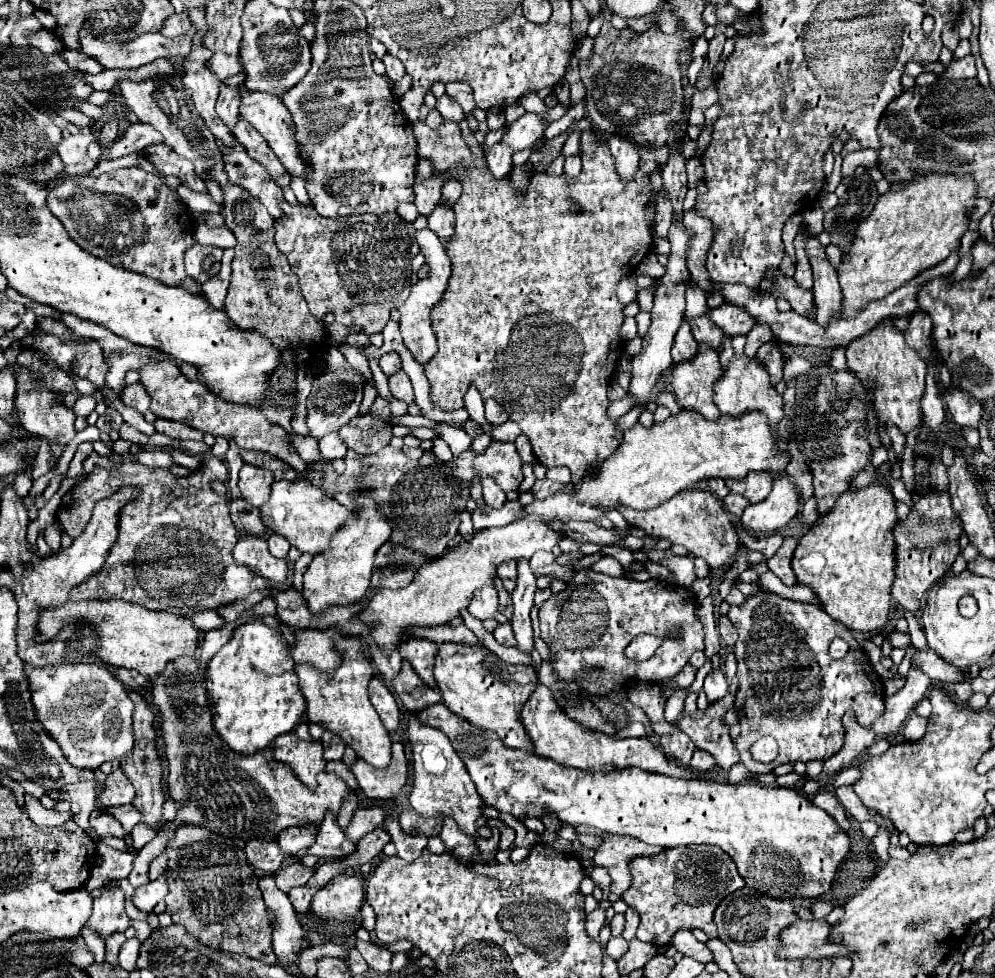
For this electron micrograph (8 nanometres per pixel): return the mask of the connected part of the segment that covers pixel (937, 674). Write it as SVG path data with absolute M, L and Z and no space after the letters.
M916 651L916 657L912 657L912 665L922 669L934 683L962 683L966 679L966 671L958 669L954 665L948 665L944 659L940 659L936 653L930 651Z

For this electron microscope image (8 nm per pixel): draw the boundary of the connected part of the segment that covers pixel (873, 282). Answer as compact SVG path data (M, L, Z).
M928 175L918 177L910 183L892 185L892 189L882 195L870 215L858 225L858 231L852 239L852 247L844 253L842 263L838 267L838 281L844 293L842 301L842 319L856 317L870 301L886 297L888 293L902 287L906 281L916 277L918 273L938 265L950 253L960 247L960 239L968 229L968 209L976 201L976 183L972 177L956 177L956 175Z

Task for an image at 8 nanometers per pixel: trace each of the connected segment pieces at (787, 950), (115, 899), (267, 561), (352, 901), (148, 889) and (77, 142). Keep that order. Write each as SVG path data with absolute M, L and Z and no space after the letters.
M794 921L780 933L780 949L776 957L780 959L822 959L822 957L846 957L844 945L828 943L828 933L832 925L826 921Z
M120 887L104 891L98 899L94 899L94 911L88 925L94 927L102 939L130 927L130 917L124 909L124 891Z
M254 535L240 537L236 547L232 549L232 557L238 565L250 567L256 575L272 583L282 583L286 579L286 573L288 573L286 561L274 557L268 551L268 545L262 537L254 537Z
M338 875L338 877L332 877L328 885L316 893L316 897L312 899L312 913L318 917L332 917L332 919L340 919L344 915L354 917L360 911L362 901L364 901L362 877L360 875Z
M162 875L156 881L150 881L148 885L142 885L134 891L132 895L132 903L136 909L144 911L144 913L152 913L154 905L164 899L168 893L168 883L166 883L166 875Z
M78 133L70 137L62 137L62 141L56 145L56 155L66 163L76 163L86 157L86 147L92 141L92 133Z

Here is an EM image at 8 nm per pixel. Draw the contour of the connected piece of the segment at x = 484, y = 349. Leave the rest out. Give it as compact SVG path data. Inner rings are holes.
M416 121L414 123L414 137L418 143L418 157L420 159L428 159L432 163L432 171L434 175L442 175L446 173L450 167L456 165L464 165L470 173L466 179L462 179L462 195L454 205L454 213L456 213L456 233L452 237L452 241L448 243L448 257L452 261L452 277L448 283L448 289L438 305L438 309L432 311L432 321L434 321L434 331L438 337L438 353L432 361L428 361L428 365L424 365L426 377L432 385L432 401L434 405L438 405L444 411L454 411L462 407L462 397L468 391L468 385L476 385L478 391L482 393L484 399L492 397L496 401L500 401L504 405L504 409L508 411L510 419L514 423L520 425L522 433L530 439L532 443L532 451L538 459L538 463L542 463L544 467L558 467L564 465L570 469L572 473L572 483L580 485L580 481L584 481L584 475L588 475L592 469L596 469L602 461L606 461L606 457L610 457L622 443L622 431L616 429L616 419L608 417L608 397L606 397L606 389L608 383L612 379L612 375L618 369L618 361L622 357L624 351L624 341L620 339L620 327L624 323L624 305L618 301L616 297L616 285L620 283L620 279L628 273L632 273L648 255L650 245L652 245L652 231L650 231L650 215L648 215L648 205L652 201L652 181L650 181L650 173L638 169L632 177L632 181L624 181L620 179L614 159L608 153L608 143L606 141L598 141L592 133L584 131L582 133L582 143L580 143L580 157L582 157L582 173L578 177L550 177L546 173L532 173L530 175L530 185L526 189L526 193L518 193L512 185L510 185L510 177L502 177L496 179L490 171L488 173L480 173L476 171L474 165L474 155L470 151L470 147L464 143L462 139L462 131L458 123L452 121L442 121L440 127L430 129L424 121ZM570 201L576 203L578 207L572 209Z

